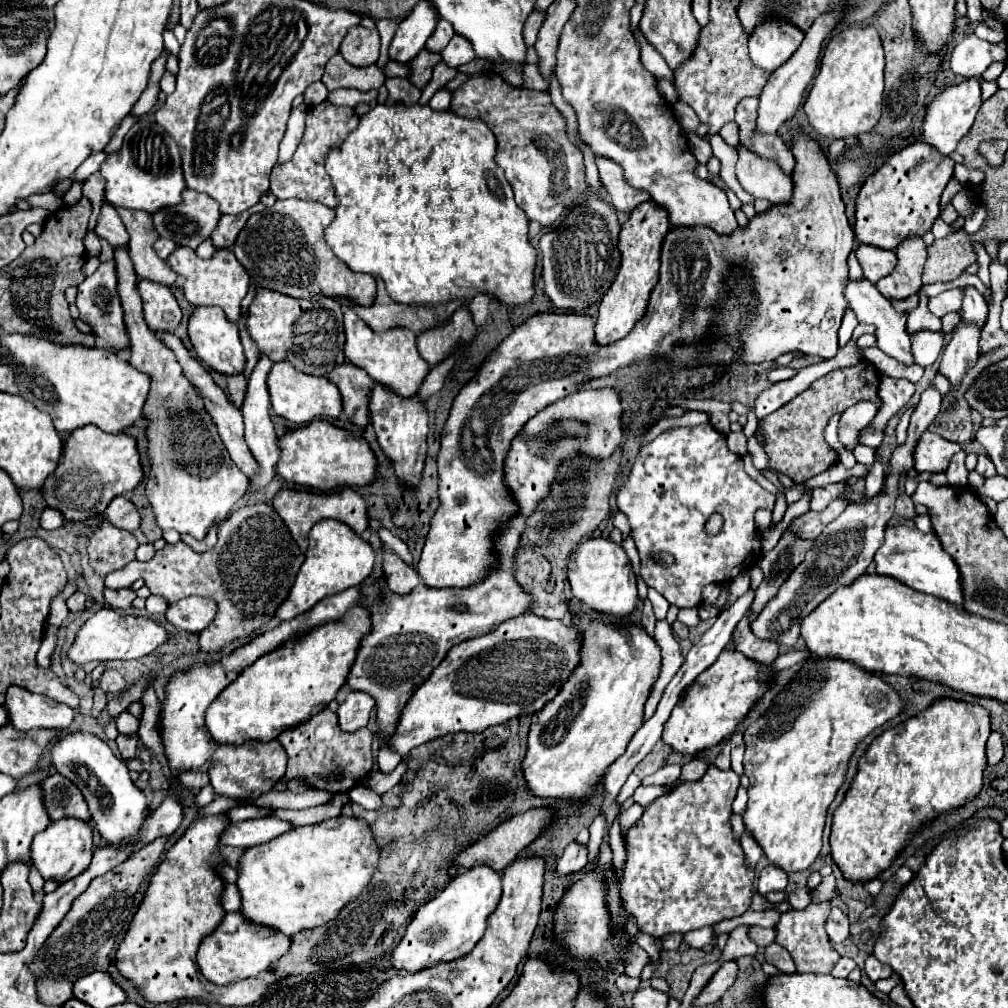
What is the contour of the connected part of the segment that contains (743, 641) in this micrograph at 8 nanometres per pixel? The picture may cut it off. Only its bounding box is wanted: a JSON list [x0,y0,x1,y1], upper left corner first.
[732,609,778,666]

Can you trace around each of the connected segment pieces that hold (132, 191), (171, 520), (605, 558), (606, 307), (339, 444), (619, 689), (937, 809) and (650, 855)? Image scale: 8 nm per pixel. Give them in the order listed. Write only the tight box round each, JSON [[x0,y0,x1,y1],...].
[[100,118,186,214],[114,246,248,540],[568,538,638,618],[594,202,670,346],[276,420,378,490],[522,614,660,802],[830,698,990,882],[620,764,754,938]]

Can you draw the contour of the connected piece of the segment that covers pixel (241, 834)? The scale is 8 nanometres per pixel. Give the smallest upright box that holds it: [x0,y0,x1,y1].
[220,816,292,848]

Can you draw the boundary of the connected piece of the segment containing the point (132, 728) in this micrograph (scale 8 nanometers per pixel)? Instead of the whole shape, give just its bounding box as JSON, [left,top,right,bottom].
[116,712,140,736]

